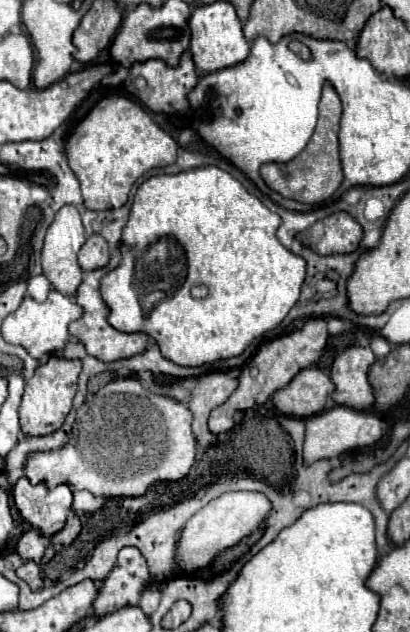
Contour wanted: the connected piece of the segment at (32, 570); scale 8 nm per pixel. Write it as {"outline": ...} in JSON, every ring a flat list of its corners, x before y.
{"outline":[[26,561,16,569,16,575,20,579,24,579,32,589,40,589,44,585,44,577,42,577,42,563,34,563,34,561]]}

